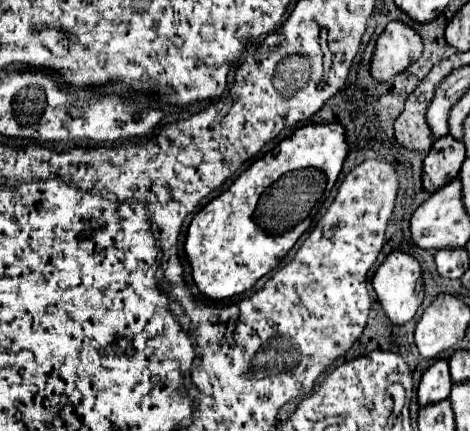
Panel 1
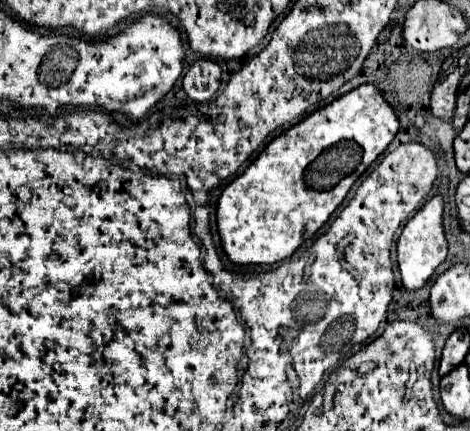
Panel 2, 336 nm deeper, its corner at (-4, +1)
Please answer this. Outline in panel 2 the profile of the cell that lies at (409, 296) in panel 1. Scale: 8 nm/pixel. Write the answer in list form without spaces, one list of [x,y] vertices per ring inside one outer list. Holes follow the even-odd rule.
[[[434,195],[430,201],[424,203],[424,207],[406,223],[406,227],[400,233],[398,239],[398,269],[402,275],[402,283],[408,291],[422,289],[434,269],[446,259],[448,253],[448,241],[442,225],[442,213],[444,213],[444,201],[440,195]]]

